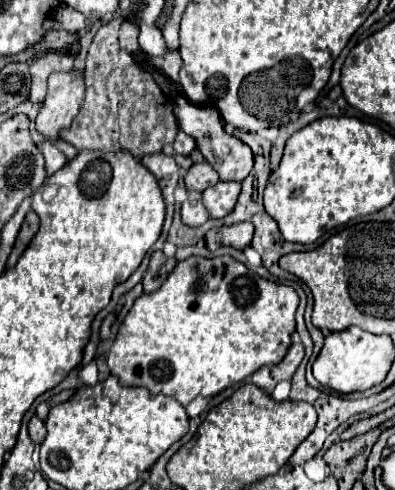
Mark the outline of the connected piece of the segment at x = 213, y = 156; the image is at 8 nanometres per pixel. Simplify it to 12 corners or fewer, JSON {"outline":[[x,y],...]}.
{"outline":[[175,98],[179,128],[221,180],[243,182],[253,152],[213,106]]}

